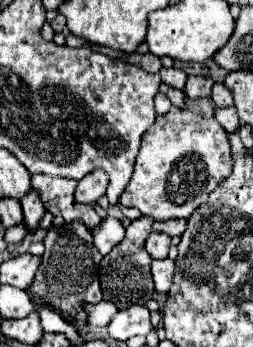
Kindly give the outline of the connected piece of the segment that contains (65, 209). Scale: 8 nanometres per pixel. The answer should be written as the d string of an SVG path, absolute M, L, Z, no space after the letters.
M35 174L35 176L31 176L31 184L41 194L45 210L51 212L53 216L61 216L65 222L81 220L89 230L101 222L101 218L97 216L93 206L75 202L75 196L73 196L75 186L77 186L75 180Z

